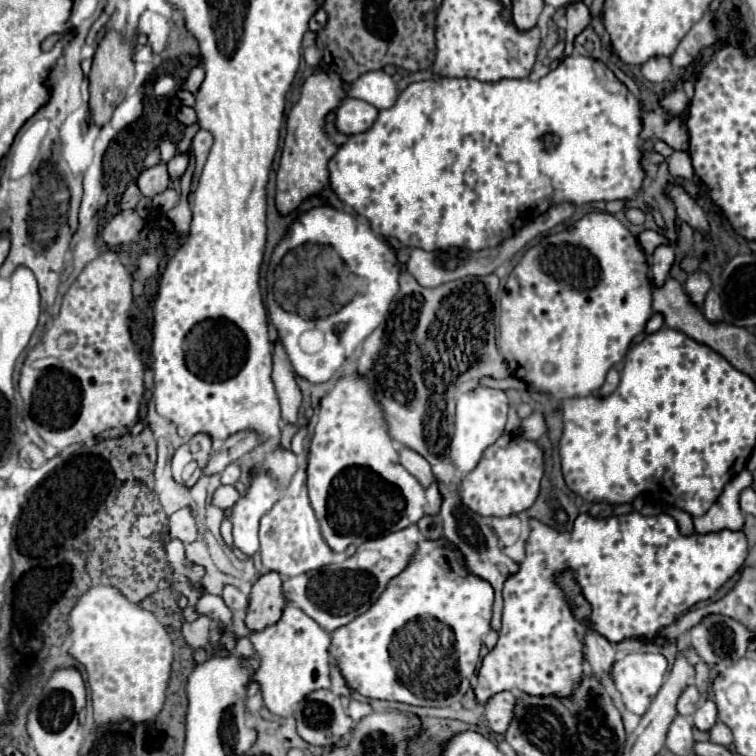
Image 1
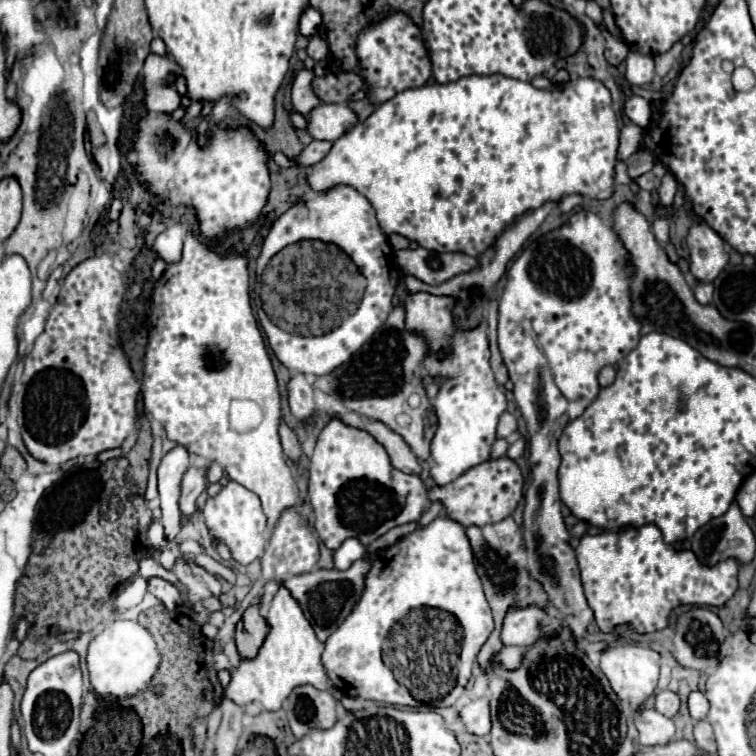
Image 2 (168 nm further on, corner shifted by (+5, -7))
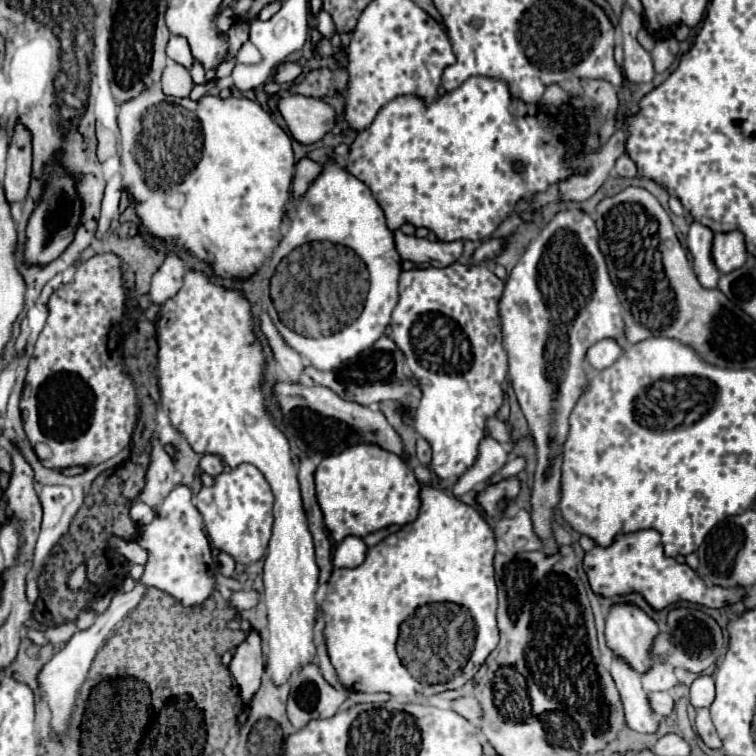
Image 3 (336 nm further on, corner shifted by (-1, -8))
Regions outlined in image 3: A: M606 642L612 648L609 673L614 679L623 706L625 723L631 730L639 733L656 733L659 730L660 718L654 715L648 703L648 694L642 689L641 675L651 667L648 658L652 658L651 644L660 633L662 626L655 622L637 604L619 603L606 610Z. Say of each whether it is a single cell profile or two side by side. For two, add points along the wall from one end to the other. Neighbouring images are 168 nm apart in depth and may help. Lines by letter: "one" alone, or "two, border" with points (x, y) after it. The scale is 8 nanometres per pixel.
A: two, border (612, 655), (620, 655), (641, 674)

